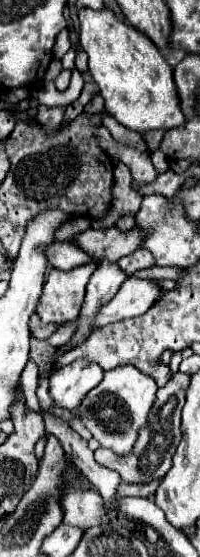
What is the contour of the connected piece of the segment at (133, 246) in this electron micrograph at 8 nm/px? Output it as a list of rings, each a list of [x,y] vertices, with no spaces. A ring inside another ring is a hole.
[[[89,228],[77,234],[75,238],[71,238],[69,242],[77,242],[77,246],[83,248],[83,252],[87,252],[95,262],[101,260],[117,262],[119,258],[135,252],[141,246],[141,238],[143,236],[137,228],[131,230],[129,234],[123,234],[117,228],[107,228],[107,230]]]

